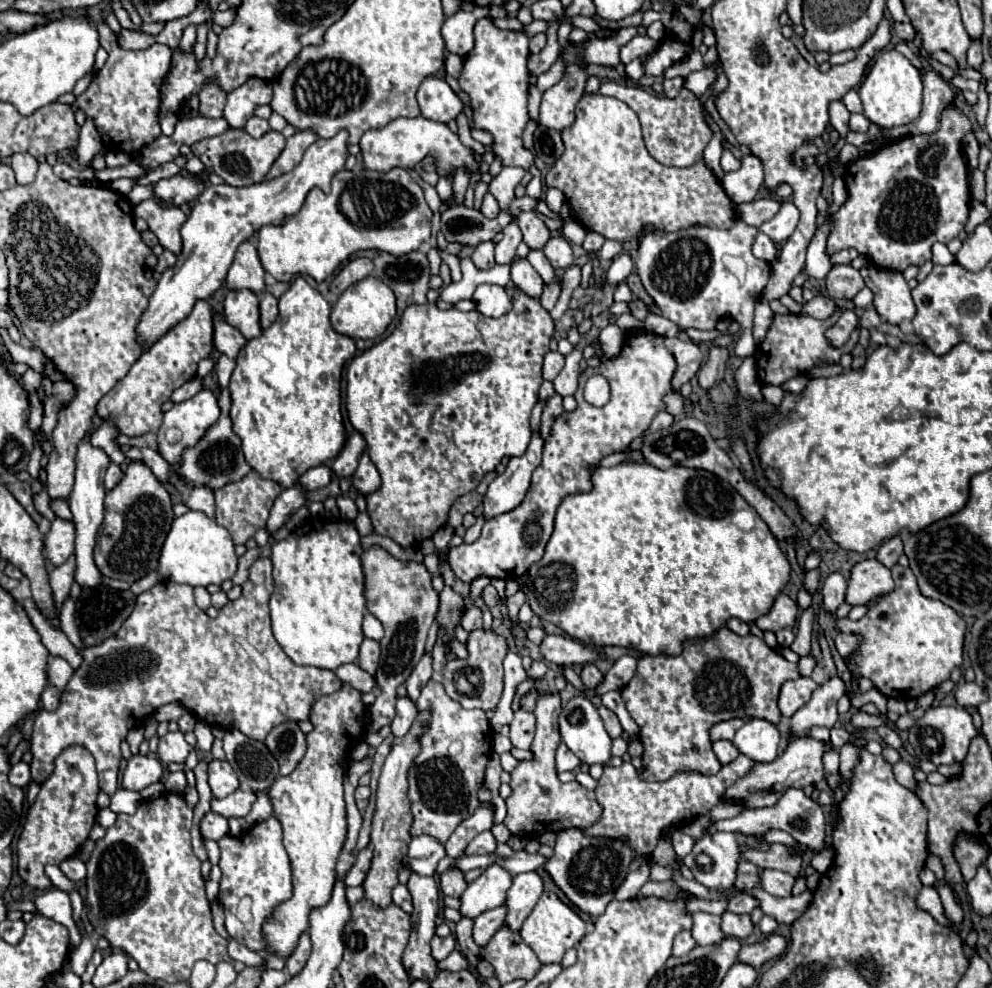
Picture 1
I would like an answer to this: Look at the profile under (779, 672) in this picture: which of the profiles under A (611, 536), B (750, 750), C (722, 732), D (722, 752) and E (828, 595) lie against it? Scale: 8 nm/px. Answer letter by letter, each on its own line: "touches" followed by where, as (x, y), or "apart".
A: touches (684, 645)
B: touches (762, 718)
C: touches (720, 722)
D: touches (715, 755)
E: apart

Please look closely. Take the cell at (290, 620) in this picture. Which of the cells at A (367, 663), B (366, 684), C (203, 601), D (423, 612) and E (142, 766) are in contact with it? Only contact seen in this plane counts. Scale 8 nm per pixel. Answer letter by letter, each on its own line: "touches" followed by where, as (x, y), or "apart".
A: touches (359, 649)
B: touches (344, 664)
C: apart
D: touches (364, 580)
E: apart

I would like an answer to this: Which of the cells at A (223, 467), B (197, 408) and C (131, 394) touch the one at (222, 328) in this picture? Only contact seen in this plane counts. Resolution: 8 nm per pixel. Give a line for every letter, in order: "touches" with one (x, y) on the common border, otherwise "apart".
A: touches (226, 356)
B: apart
C: touches (213, 333)

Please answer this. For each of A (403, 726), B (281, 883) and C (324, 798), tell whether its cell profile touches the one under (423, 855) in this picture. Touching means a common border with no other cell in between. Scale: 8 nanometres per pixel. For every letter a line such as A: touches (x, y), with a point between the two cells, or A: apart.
A: apart
B: apart
C: apart

